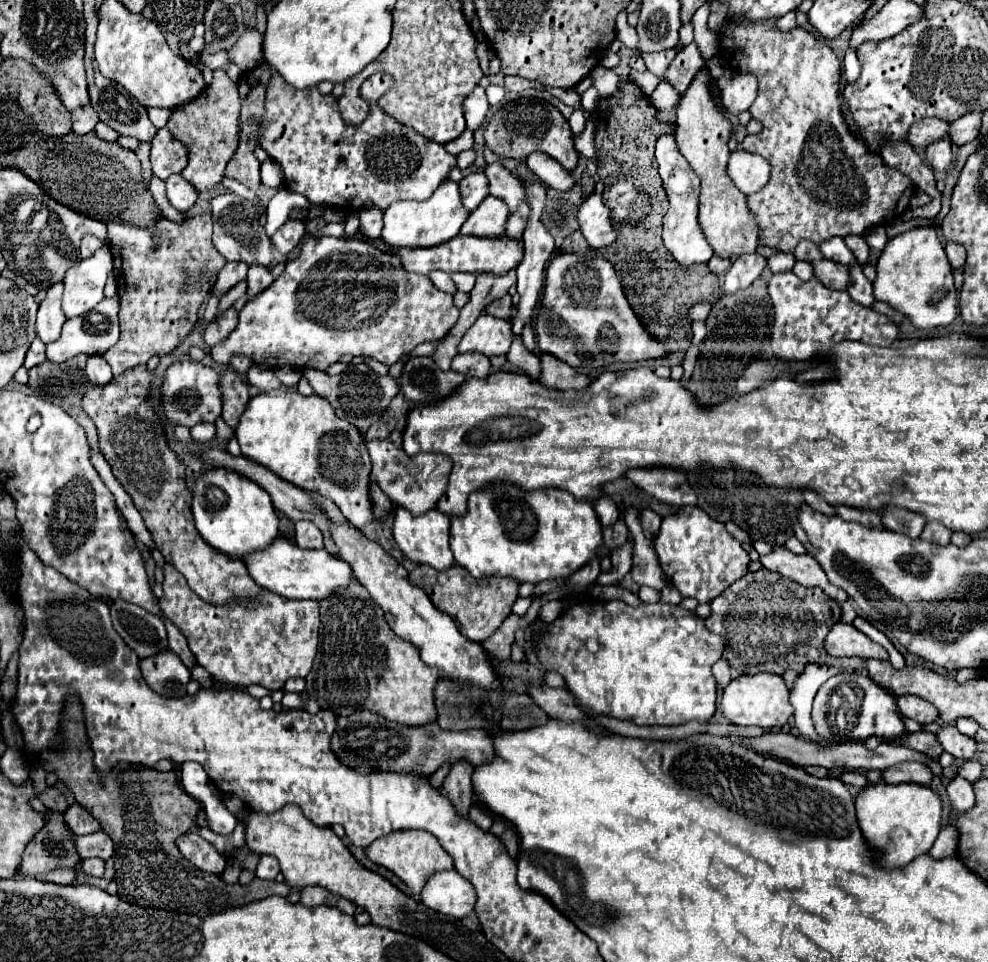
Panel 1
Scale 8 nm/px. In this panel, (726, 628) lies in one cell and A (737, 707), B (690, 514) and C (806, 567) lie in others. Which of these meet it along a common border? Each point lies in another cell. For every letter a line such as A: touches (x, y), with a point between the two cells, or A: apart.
A: touches (762, 671)
B: touches (729, 585)
C: touches (803, 585)

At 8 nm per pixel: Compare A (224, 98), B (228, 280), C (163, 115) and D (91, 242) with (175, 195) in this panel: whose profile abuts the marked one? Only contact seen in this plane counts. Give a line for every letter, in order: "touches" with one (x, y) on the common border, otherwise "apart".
A: touches (189, 183)
B: apart
C: apart
D: apart

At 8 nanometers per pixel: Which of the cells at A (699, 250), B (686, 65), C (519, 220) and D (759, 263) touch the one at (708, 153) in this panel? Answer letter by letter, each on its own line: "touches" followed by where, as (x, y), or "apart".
A: touches (698, 194)
B: touches (692, 80)
C: apart
D: touches (746, 253)

